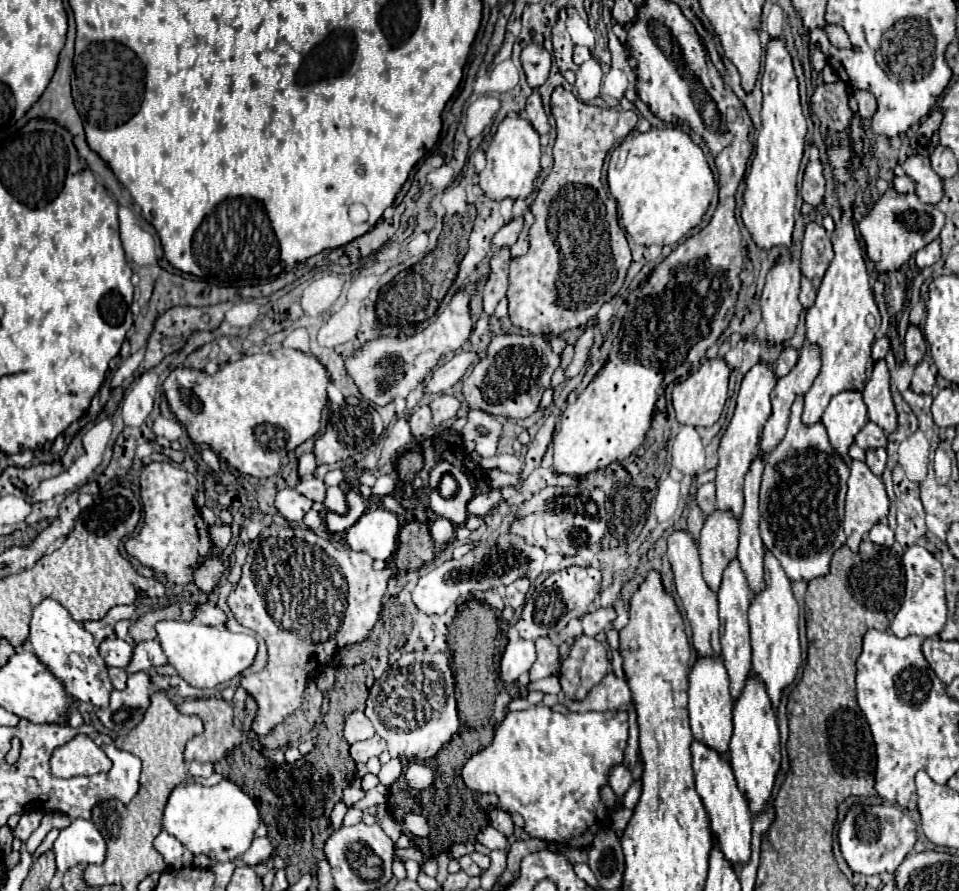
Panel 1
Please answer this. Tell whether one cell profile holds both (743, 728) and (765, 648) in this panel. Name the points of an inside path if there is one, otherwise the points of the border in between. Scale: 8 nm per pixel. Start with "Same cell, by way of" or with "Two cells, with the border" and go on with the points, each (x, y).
Two cells, with the border (751, 675), (754, 675), (764, 683), (773, 706), (774, 714), (776, 715)

